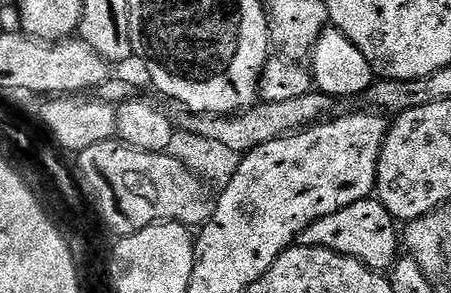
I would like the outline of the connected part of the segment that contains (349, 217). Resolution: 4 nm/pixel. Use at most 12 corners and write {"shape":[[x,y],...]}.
{"shape":[[369,197],[313,221],[304,246],[386,269],[399,254],[395,218]]}

